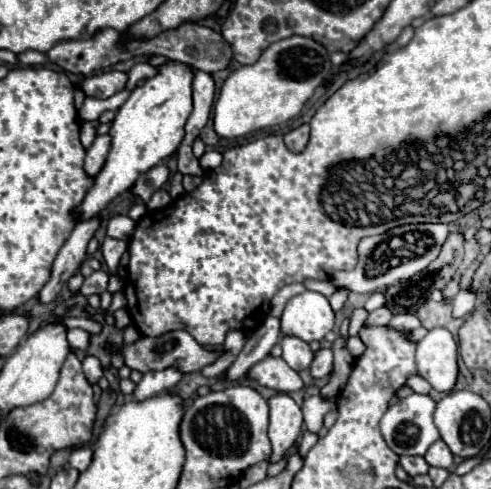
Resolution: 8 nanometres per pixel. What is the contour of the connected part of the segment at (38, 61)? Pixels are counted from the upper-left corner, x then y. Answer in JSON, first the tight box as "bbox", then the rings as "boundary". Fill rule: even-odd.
{"bbox":[17,50,49,66],"boundary":[[[27,50],[27,52],[19,54],[17,58],[19,58],[19,62],[21,62],[23,66],[47,66],[47,64],[49,64],[49,58],[47,58],[45,54],[33,52],[33,50]]]}

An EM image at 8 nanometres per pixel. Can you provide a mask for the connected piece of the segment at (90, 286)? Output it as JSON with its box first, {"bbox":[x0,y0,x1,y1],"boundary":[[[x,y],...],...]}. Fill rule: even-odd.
{"bbox":[81,270,109,296],"boundary":[[[103,270],[93,272],[91,276],[85,278],[85,282],[83,282],[83,286],[81,286],[81,294],[83,294],[83,296],[91,296],[91,294],[101,294],[101,292],[105,292],[105,290],[107,290],[107,278],[109,278],[109,274],[103,272]]]}

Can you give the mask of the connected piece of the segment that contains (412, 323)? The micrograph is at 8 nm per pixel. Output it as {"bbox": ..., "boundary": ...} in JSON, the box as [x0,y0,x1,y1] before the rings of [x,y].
{"bbox":[389,312,421,330],"boundary":[[[403,312],[403,314],[397,314],[391,322],[389,322],[391,328],[397,328],[397,330],[415,330],[421,326],[421,320],[417,318],[417,314],[411,314],[411,312]]]}

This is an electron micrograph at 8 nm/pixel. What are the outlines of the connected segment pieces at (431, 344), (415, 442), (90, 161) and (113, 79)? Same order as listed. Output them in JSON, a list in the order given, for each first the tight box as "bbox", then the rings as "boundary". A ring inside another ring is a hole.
[{"bbox":[417,328,458,392],"boundary":[[[433,328],[417,342],[417,370],[437,392],[451,392],[458,376],[458,345],[447,328]]]},{"bbox":[381,394,439,456],"boundary":[[[413,394],[407,398],[401,398],[381,418],[381,434],[387,442],[387,446],[397,454],[397,456],[423,456],[433,442],[439,440],[439,430],[433,424],[433,412],[435,412],[435,402],[431,396],[423,394]]]},{"bbox":[83,136,109,176],"boundary":[[[97,136],[93,146],[87,150],[87,156],[85,156],[85,166],[83,170],[89,174],[89,176],[97,176],[99,170],[103,168],[105,160],[107,160],[107,152],[109,152],[109,136]]]},{"bbox":[77,72,127,98],"boundary":[[[103,72],[103,74],[93,74],[89,78],[83,78],[77,88],[83,90],[85,96],[89,98],[111,98],[113,94],[121,92],[127,84],[127,74],[125,72]]]}]

